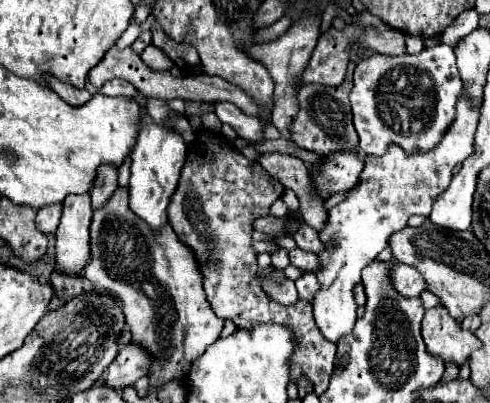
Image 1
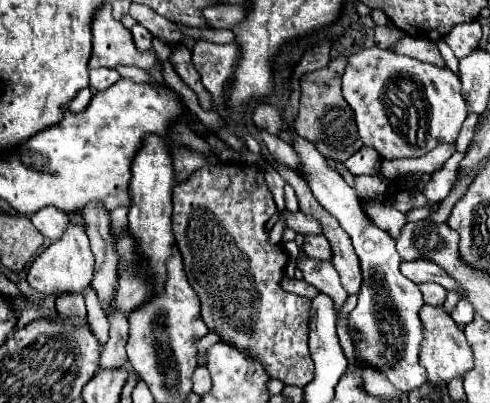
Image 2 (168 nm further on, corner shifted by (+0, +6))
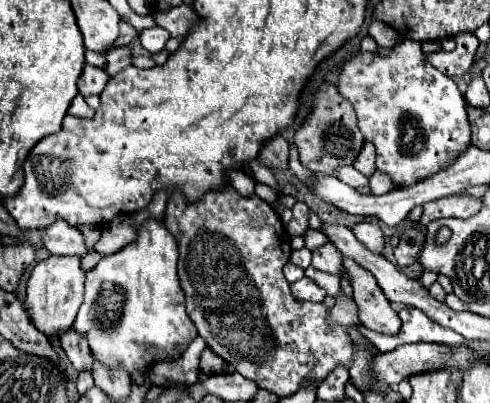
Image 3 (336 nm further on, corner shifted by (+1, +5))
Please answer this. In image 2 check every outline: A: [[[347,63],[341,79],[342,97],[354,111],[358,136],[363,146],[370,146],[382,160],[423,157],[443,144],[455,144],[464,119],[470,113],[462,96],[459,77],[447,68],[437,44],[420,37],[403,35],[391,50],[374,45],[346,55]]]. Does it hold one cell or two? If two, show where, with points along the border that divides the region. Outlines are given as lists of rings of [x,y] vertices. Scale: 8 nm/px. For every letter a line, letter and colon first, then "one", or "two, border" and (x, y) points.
A: two, border (390, 50), (418, 59), (446, 68)

